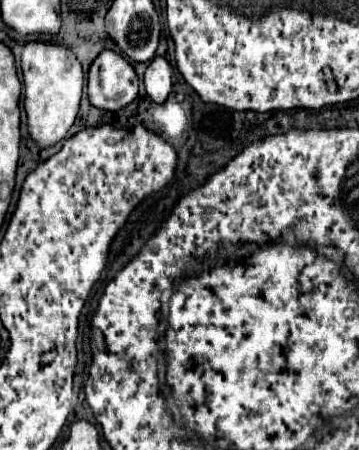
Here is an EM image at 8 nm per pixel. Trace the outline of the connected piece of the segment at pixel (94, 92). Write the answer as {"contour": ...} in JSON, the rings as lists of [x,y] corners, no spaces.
{"contour":[[[102,51],[88,71],[88,99],[100,111],[120,111],[138,95],[134,67],[114,51]]]}

